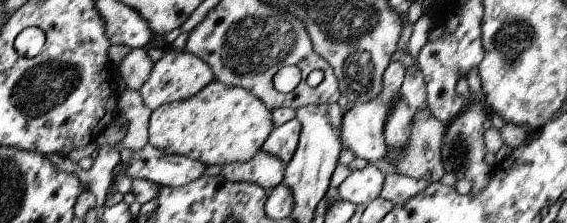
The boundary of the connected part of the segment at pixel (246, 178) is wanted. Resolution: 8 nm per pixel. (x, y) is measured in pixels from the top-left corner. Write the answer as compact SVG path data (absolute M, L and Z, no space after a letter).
M261 149L248 162L224 165L219 175L230 182L257 184L270 191L282 183L286 165L283 160Z

